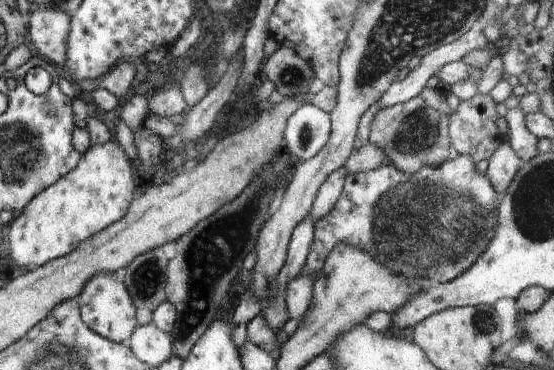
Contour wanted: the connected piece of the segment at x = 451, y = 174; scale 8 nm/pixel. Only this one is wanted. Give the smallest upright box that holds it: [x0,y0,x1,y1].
[300,154,498,283]

